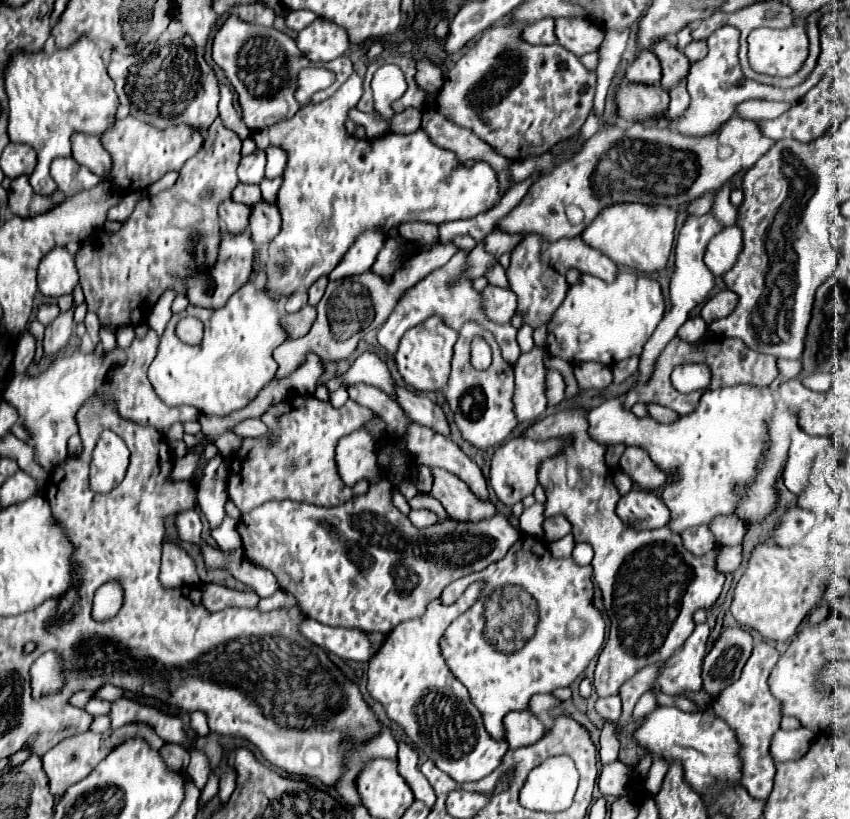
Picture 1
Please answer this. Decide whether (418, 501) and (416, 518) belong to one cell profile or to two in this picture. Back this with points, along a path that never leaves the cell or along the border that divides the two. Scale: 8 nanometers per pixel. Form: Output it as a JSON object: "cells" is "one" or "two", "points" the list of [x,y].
{"cells":"two","points":[[411,510],[427,508],[428,510],[433,510],[439,516],[439,519]]}

